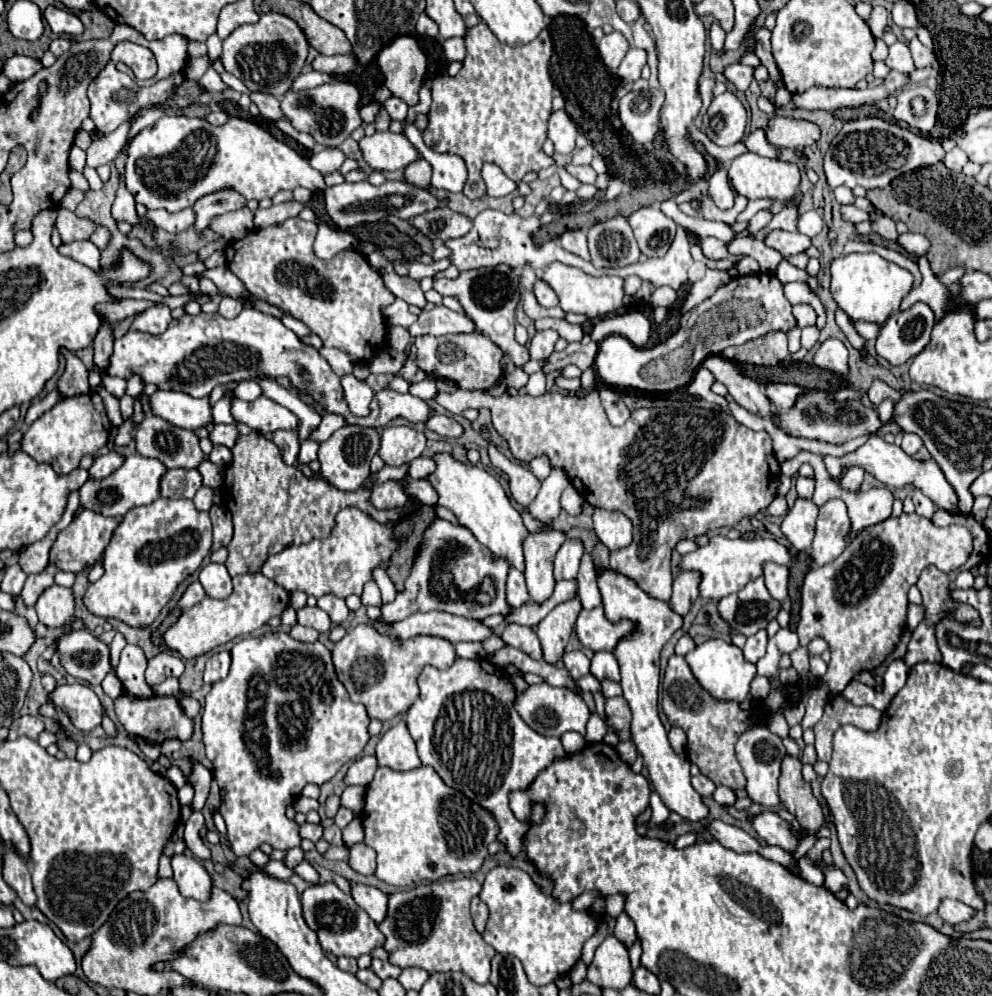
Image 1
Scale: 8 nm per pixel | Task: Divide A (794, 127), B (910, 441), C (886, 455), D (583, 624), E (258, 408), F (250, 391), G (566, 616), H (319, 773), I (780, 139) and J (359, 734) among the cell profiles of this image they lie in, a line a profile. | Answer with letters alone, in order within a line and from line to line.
A I
B
C
D
E
F
G
H J

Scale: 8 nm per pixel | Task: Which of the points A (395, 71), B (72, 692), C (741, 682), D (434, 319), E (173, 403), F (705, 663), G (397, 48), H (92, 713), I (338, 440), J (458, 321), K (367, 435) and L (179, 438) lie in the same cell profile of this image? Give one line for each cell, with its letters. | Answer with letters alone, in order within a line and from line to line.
A G
B H
C F
D J
E
I K
L

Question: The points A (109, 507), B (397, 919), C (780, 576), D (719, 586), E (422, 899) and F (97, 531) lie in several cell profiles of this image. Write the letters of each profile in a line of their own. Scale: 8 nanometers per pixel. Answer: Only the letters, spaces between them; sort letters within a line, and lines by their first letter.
A
B E
C
D
F

